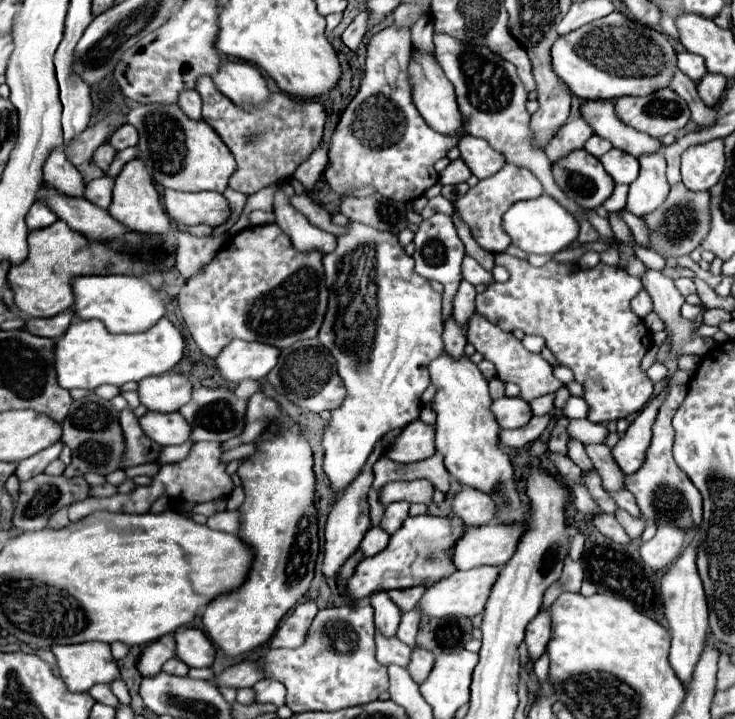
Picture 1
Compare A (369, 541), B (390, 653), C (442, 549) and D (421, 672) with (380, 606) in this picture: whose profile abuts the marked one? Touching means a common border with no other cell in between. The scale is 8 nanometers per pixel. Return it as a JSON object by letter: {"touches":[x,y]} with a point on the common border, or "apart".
{"A":"apart","B":{"touches":[383,636]},"C":{"touches":[375,592]},"D":"apart"}

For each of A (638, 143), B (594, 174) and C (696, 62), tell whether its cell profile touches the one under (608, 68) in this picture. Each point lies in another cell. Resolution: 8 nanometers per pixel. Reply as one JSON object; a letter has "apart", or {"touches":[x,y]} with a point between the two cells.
{"A":{"touches":[597,99]},"B":"apart","C":{"touches":[676,59]}}

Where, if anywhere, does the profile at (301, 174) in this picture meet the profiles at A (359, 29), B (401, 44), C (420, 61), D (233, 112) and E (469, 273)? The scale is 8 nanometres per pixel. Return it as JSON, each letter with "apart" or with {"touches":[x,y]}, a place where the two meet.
{"A":"apart","B":{"touches":[327,157]},"C":"apart","D":{"touches":[306,159]},"E":"apart"}

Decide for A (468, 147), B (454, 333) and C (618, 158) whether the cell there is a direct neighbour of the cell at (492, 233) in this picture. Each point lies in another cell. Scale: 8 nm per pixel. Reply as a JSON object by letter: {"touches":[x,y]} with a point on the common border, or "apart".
{"A":{"touches":[493,174]},"B":"apart","C":"apart"}

